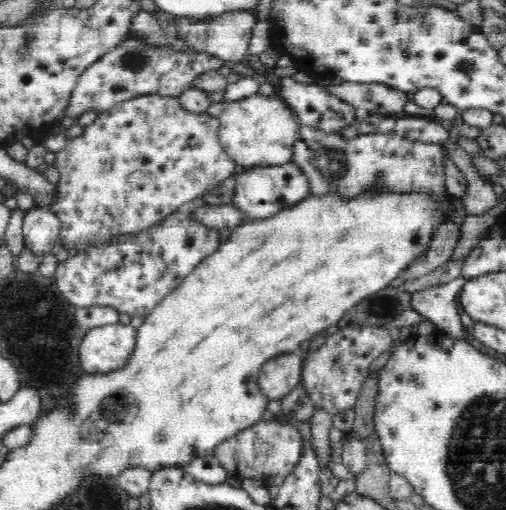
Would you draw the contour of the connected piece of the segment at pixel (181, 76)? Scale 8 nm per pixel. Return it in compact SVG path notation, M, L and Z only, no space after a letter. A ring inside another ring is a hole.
M134 39L125 40L119 49L108 53L98 62L89 66L83 73L71 94L68 106L61 120L75 120L88 112L105 113L117 104L140 95L160 95L163 97L179 96L193 88L195 78L208 70L220 68L220 59L209 57L204 53L170 53L162 49L148 49Z

